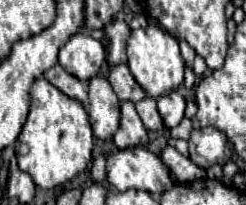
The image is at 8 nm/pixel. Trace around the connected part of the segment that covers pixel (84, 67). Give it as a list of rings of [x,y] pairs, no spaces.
[[[76,32],[62,48],[60,48],[60,66],[80,78],[80,80],[90,80],[96,76],[104,64],[104,46],[100,40]]]

